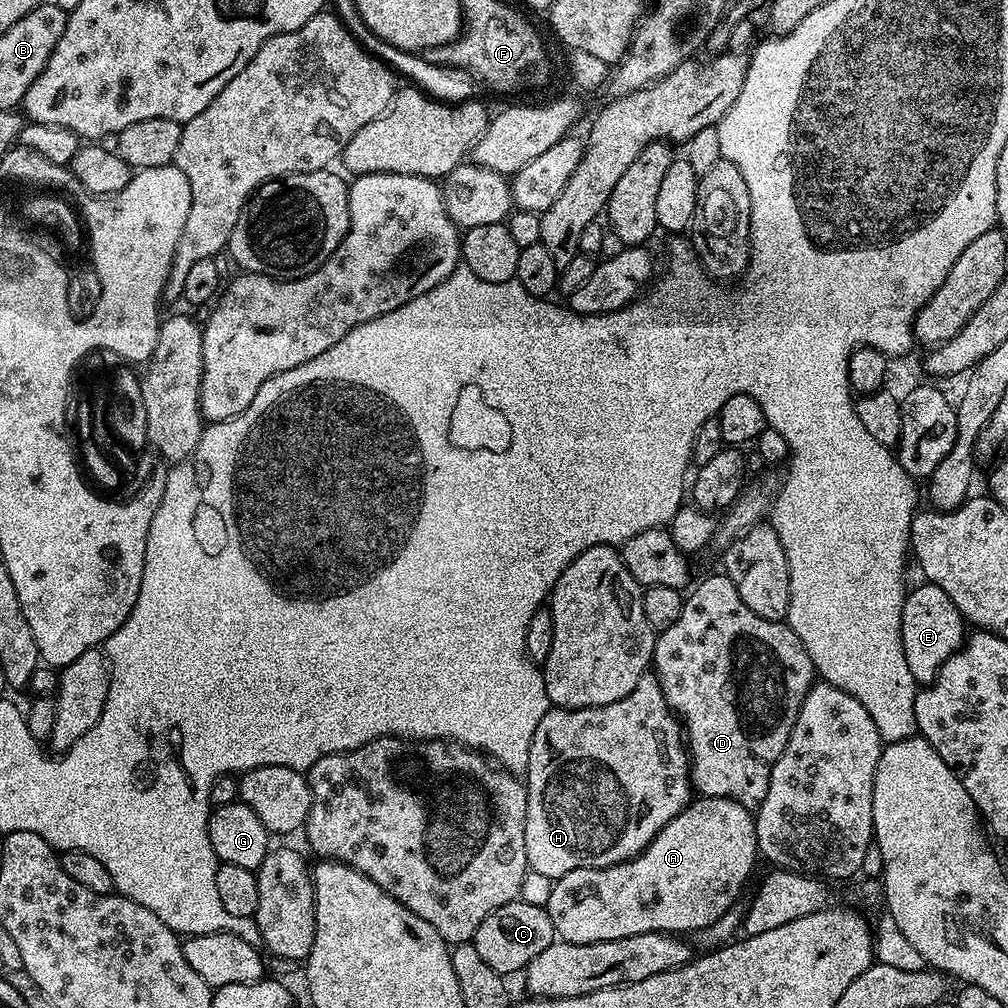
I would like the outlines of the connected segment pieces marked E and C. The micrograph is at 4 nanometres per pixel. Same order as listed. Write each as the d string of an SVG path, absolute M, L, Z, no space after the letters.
M920 582L916 589L904 598L902 610L902 646L906 654L906 666L914 674L917 685L927 686L936 679L938 670L955 654L966 639L964 615L950 602L950 594L938 586Z
M517 898L506 906L498 906L482 926L478 926L476 937L471 942L478 950L478 954L487 962L495 972L509 974L508 972L523 973L528 963L546 946L550 946L557 939L556 928L547 907L531 904L525 898Z

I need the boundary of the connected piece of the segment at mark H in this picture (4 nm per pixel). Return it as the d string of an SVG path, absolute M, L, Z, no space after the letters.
M652 674L644 675L638 682L638 686L634 686L634 690L626 698L622 698L618 702L610 702L606 706L597 708L549 707L542 722L538 722L536 739L530 746L526 776L528 809L526 810L526 834L524 837L526 838L528 867L533 873L549 876L549 881L552 882L579 868L609 868L615 864L625 864L627 860L633 860L683 808L688 807L694 796L690 775L690 757L686 747L686 733L676 713L668 707L659 679Z

